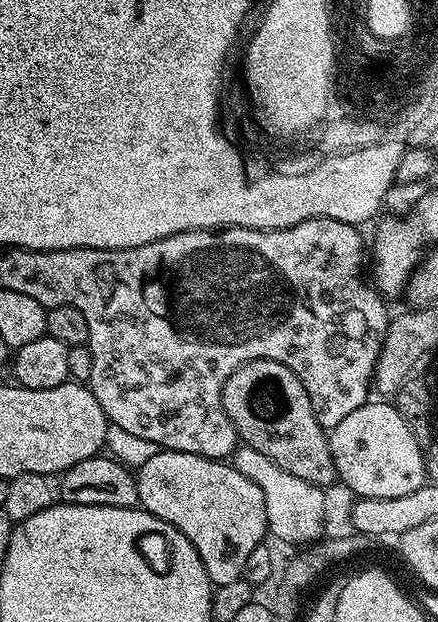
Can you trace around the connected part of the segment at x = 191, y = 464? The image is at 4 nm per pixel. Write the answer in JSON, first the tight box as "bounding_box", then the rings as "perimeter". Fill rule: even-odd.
{"bounding_box":[135,449,269,587],"perimeter":[[[158,449],[157,454],[147,460],[147,464],[136,467],[135,477],[140,509],[151,512],[155,518],[179,528],[179,532],[183,532],[183,536],[191,540],[214,587],[242,581],[247,568],[247,556],[251,556],[251,552],[255,552],[255,548],[266,541],[269,529],[267,500],[259,484],[247,480],[247,476],[228,461],[195,456],[191,452],[163,449]]]}

